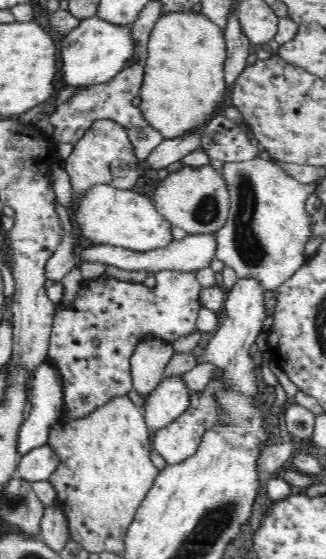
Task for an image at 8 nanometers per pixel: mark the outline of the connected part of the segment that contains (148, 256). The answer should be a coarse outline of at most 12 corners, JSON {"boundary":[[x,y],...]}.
{"boundary":[[216,232],[138,252],[93,244],[85,262],[196,275],[216,259]]}

